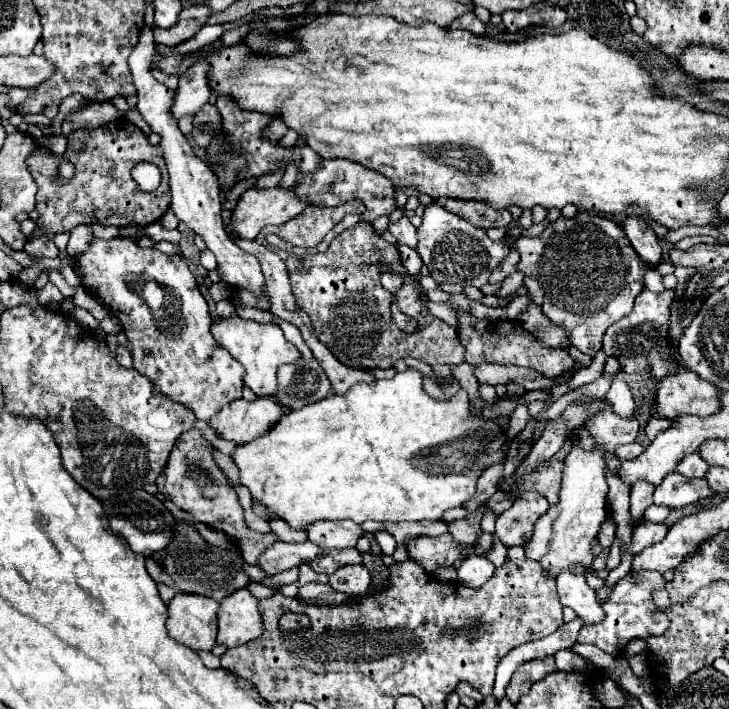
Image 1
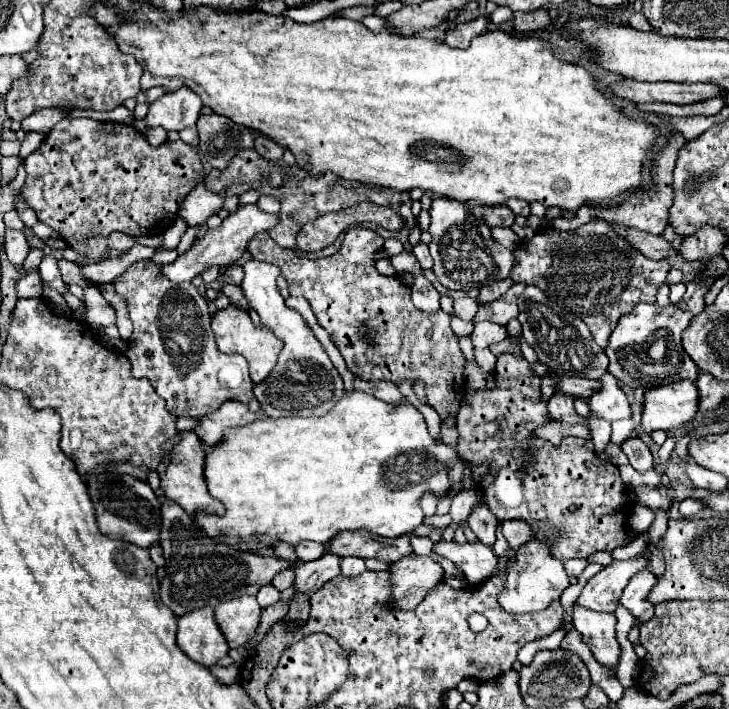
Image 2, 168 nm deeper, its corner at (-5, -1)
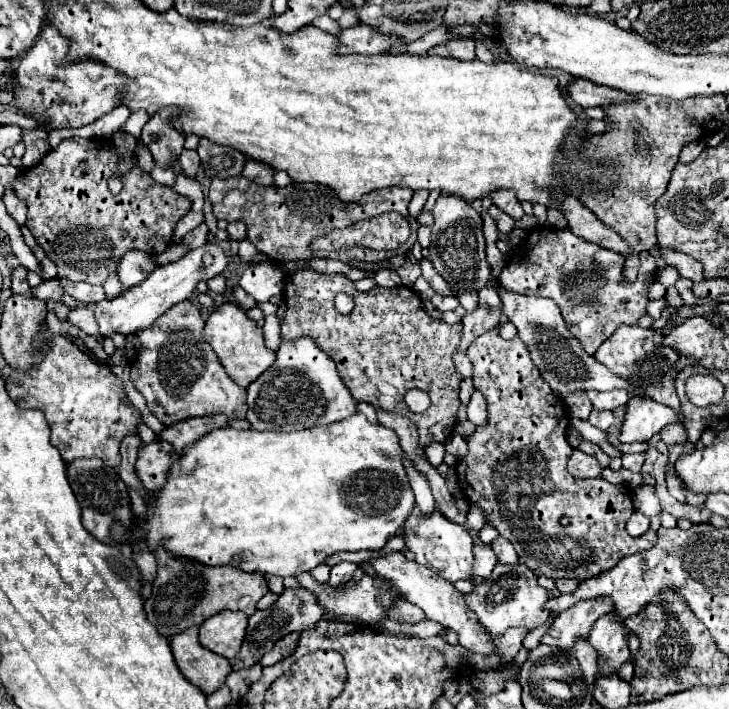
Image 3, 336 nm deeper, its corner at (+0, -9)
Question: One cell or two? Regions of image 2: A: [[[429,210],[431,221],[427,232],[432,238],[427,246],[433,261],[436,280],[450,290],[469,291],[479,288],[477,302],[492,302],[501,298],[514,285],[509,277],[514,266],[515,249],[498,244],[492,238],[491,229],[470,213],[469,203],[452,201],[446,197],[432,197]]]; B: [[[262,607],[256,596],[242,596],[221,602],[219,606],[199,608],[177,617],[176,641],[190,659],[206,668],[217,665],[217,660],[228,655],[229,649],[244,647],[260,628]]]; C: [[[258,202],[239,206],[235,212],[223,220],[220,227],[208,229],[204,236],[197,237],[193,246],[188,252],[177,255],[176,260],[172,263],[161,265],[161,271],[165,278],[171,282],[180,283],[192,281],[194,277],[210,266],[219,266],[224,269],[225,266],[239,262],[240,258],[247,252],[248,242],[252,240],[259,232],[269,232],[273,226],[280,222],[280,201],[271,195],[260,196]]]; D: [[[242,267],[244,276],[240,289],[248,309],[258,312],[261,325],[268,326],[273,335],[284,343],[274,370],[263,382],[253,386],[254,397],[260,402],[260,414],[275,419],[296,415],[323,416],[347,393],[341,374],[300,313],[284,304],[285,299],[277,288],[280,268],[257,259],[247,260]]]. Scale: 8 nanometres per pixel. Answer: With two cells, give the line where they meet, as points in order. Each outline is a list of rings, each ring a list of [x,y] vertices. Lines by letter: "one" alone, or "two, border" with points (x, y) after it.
A: two, border (508, 277), (497, 279), (479, 288)
B: two, border (215, 607), (215, 621), (229, 648)
C: two, border (254, 203), (265, 211), (278, 213)
D: one

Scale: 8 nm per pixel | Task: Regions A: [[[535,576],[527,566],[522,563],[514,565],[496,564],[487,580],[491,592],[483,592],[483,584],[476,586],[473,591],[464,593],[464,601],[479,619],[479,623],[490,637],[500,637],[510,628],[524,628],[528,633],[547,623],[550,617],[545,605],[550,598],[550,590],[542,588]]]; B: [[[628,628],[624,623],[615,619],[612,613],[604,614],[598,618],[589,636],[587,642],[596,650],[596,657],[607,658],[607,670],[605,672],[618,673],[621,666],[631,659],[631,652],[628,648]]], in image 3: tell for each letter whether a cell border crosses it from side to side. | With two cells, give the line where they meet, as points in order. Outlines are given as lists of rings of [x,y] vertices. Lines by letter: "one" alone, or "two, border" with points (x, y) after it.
A: one
B: one

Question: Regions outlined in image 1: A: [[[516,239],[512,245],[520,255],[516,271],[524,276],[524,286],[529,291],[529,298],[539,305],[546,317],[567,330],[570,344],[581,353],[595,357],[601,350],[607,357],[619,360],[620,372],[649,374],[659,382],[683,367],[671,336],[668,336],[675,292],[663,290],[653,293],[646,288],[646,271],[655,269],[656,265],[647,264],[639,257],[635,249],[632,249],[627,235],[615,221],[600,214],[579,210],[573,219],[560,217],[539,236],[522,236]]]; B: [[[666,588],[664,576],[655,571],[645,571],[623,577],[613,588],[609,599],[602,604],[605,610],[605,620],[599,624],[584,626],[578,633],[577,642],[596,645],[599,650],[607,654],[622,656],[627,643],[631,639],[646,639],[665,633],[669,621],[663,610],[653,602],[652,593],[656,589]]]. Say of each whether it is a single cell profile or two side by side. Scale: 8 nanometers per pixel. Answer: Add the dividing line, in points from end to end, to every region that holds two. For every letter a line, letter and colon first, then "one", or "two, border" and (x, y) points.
A: two, border (646, 288), (634, 299), (631, 310), (616, 320), (603, 334), (601, 349)
B: one

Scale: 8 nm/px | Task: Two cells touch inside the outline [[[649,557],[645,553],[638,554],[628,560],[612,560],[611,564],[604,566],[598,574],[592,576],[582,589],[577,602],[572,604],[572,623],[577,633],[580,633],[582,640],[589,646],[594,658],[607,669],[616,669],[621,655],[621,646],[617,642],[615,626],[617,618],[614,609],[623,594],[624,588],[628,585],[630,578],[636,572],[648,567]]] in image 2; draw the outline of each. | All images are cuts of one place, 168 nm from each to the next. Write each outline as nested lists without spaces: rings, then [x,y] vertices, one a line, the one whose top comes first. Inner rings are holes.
[[[645,553],[628,560],[612,560],[586,582],[577,602],[590,610],[613,613],[632,575],[644,570],[648,563]]]
[[[572,604],[572,623],[582,640],[589,646],[594,658],[607,669],[616,669],[621,655],[621,646],[617,642],[615,626],[617,624],[614,613],[598,612]]]

